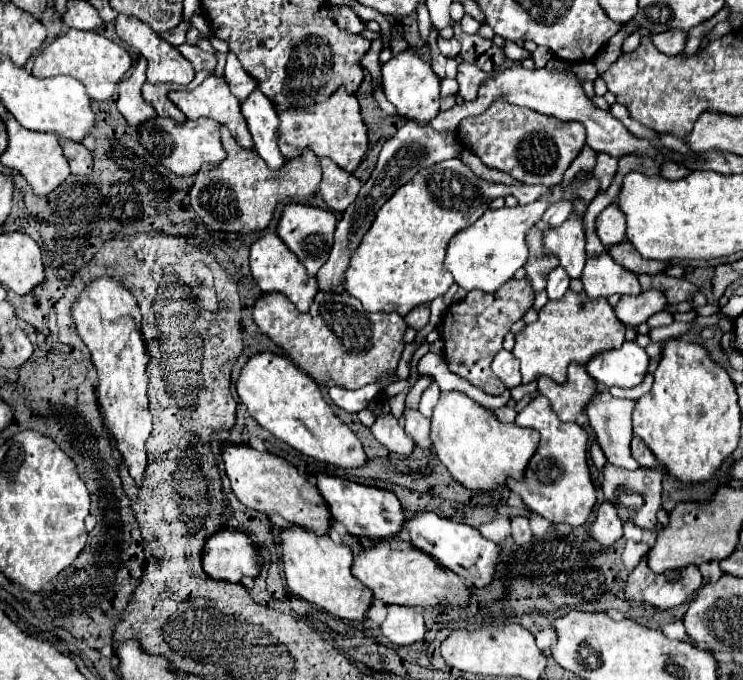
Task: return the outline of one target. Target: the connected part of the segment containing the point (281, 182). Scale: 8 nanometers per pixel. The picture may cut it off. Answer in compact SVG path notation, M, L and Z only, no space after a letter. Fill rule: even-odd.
M220 125L220 139L226 149L226 159L218 165L202 165L190 189L190 205L210 229L240 233L266 229L278 203L306 199L318 189L322 171L314 153L302 153L302 157L286 159L282 169L270 169L256 151L240 147L224 125Z

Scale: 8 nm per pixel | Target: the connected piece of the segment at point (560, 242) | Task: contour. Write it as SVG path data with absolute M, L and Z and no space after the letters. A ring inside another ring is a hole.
M572 201L574 213L558 227L544 229L544 255L558 257L560 265L566 269L570 277L580 277L586 261L586 251L584 251L584 225L582 217L588 209L588 205L582 205L582 201Z

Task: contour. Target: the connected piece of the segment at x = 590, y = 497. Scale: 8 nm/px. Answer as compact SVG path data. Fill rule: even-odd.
M538 395L530 399L530 403L516 415L516 423L520 427L534 427L540 431L540 445L530 459L524 477L514 479L508 477L508 489L522 497L524 505L538 513L540 517L552 523L570 523L574 527L584 525L594 503L596 503L596 489L590 479L586 447L588 447L588 433L576 423L558 421L556 413L550 409L546 397Z

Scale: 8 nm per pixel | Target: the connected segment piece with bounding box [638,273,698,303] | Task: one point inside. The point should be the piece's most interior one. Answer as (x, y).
(676, 290)

